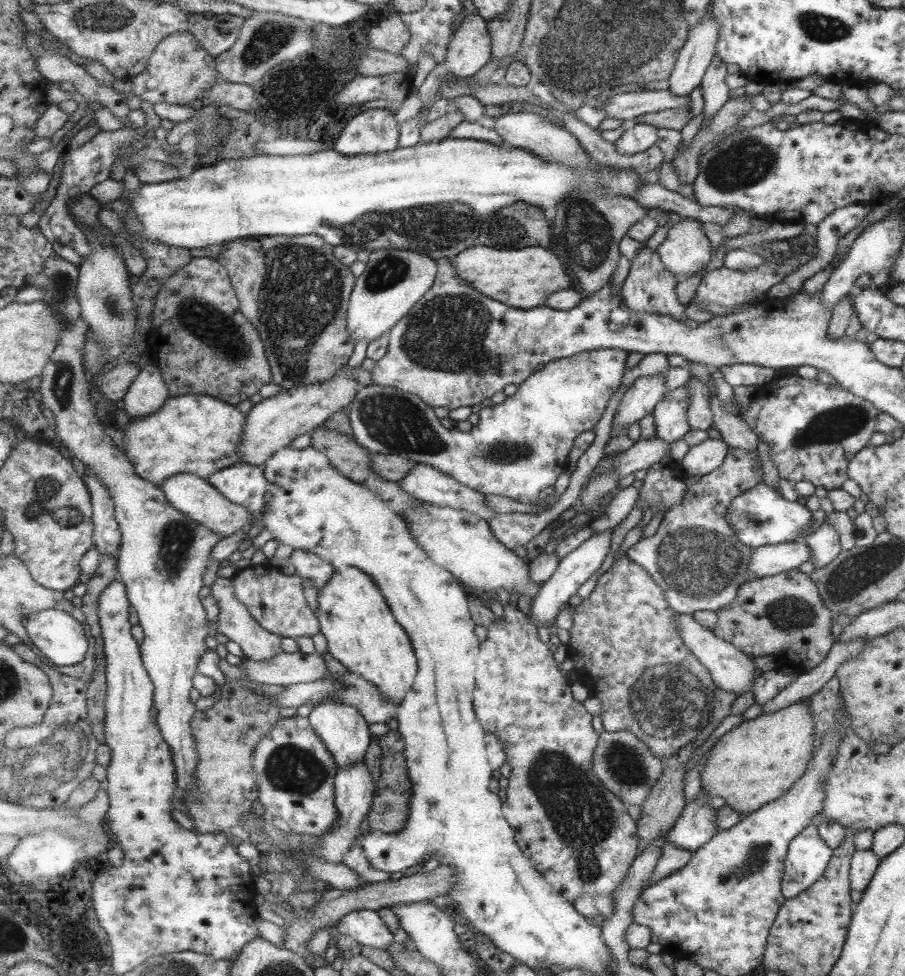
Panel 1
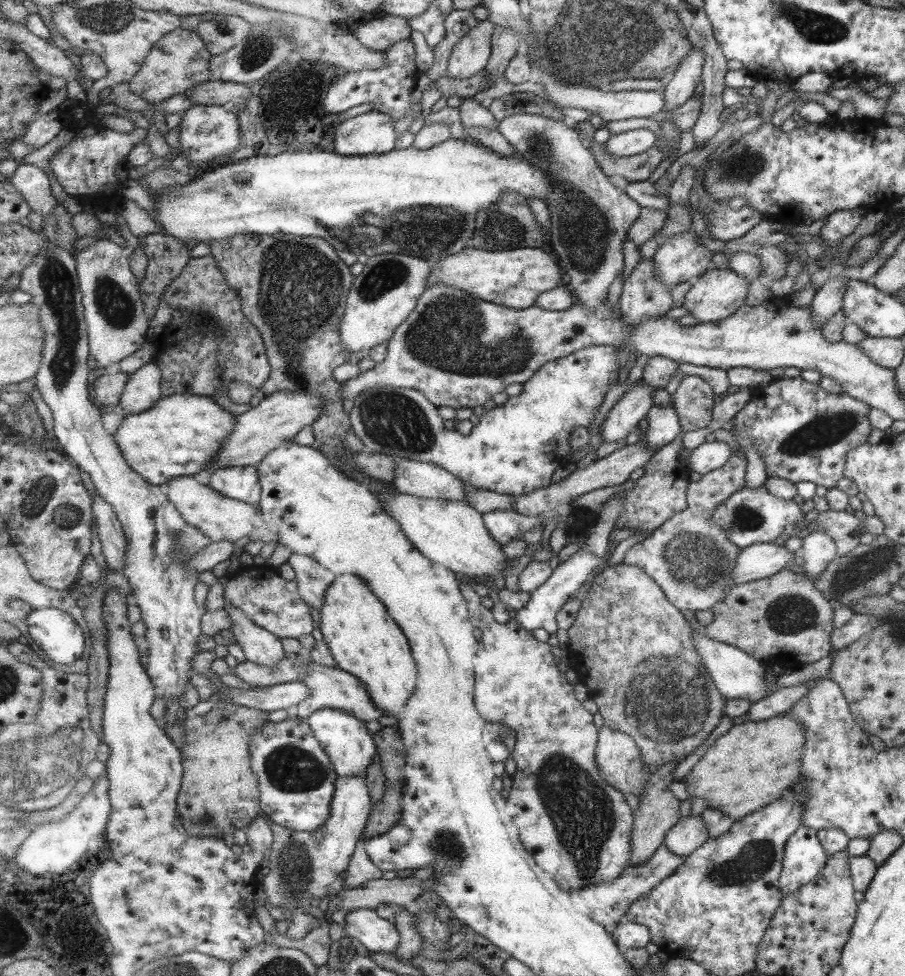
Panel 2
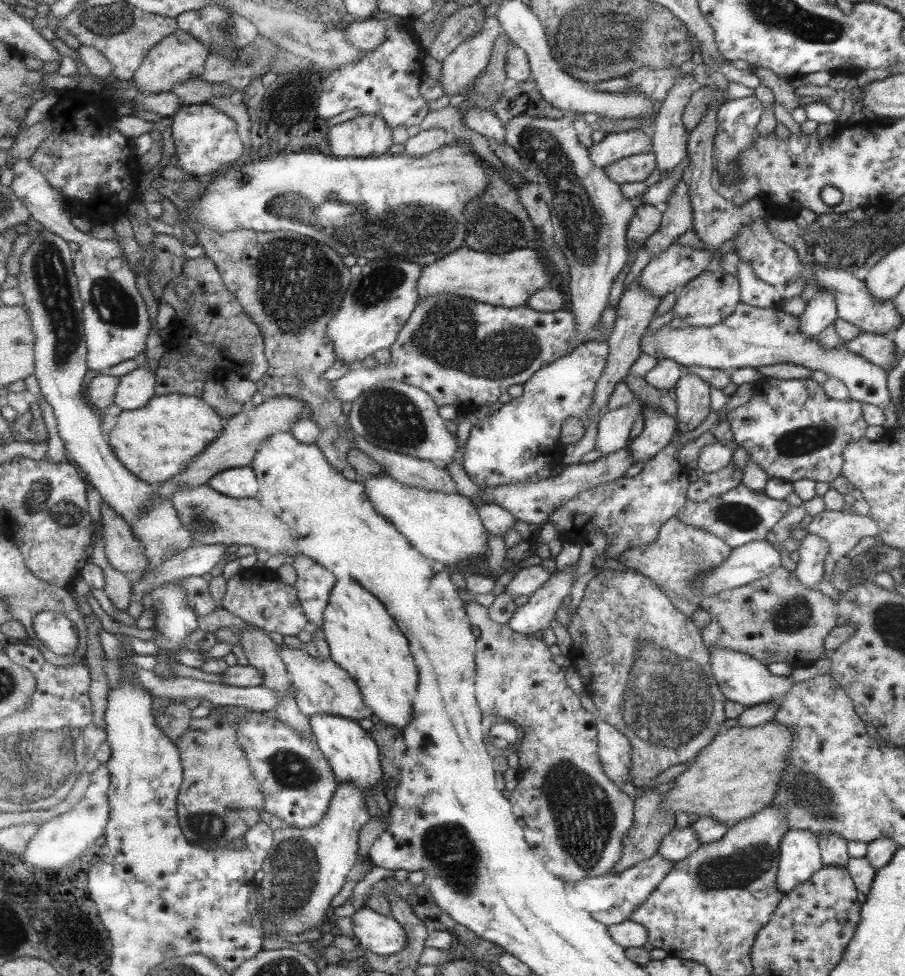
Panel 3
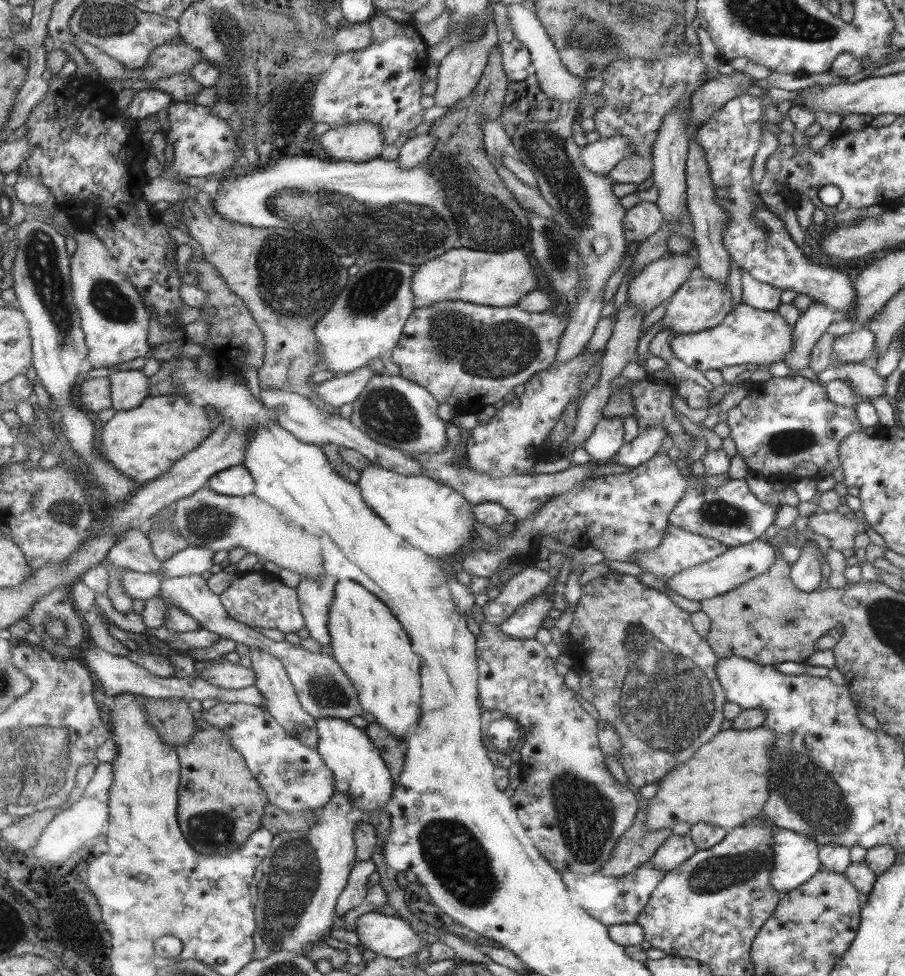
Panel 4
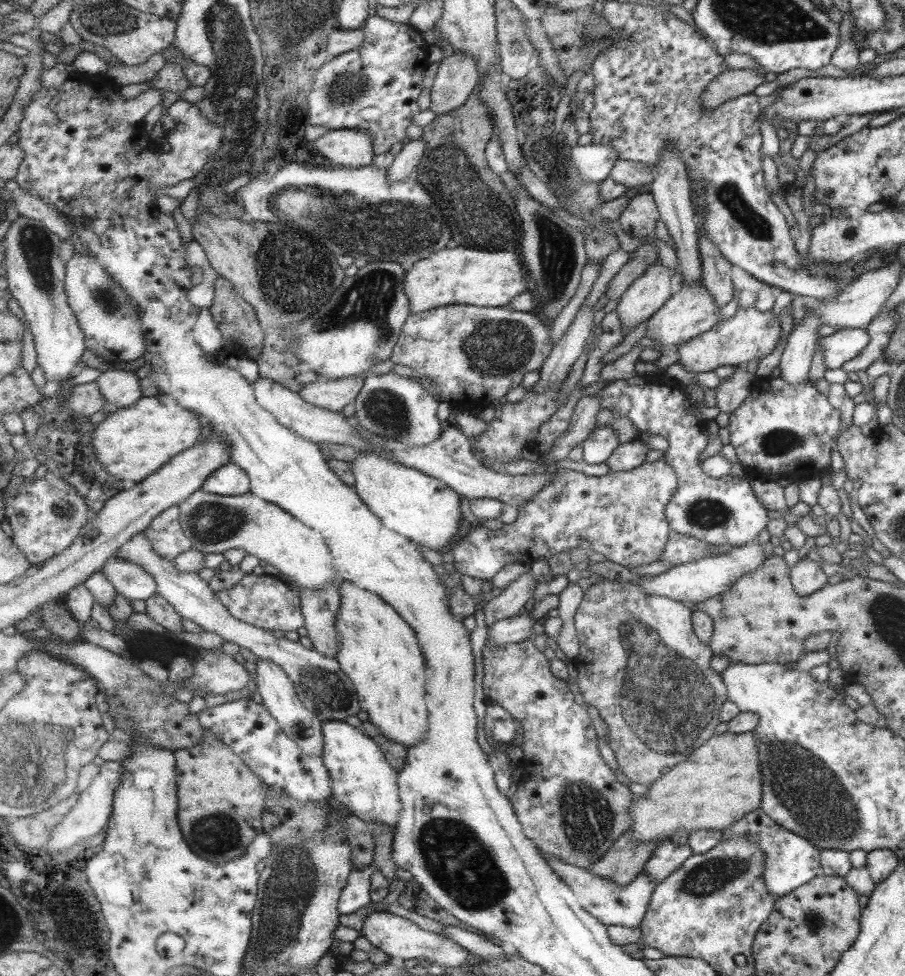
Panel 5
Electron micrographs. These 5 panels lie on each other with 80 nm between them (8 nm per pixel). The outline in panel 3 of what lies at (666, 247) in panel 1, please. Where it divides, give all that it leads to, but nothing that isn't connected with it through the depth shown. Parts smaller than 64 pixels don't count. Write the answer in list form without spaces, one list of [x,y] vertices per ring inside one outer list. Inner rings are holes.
[[[671,243],[663,252],[652,256],[637,277],[642,289],[655,297],[676,292],[690,279],[708,268],[712,254]]]

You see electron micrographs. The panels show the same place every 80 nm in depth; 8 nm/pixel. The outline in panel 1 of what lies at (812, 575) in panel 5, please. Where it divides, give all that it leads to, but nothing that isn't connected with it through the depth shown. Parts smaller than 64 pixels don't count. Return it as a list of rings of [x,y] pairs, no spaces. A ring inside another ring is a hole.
[[[818,524],[814,532],[807,534],[803,540],[809,548],[810,563],[815,569],[822,569],[840,552],[839,534],[829,524]]]

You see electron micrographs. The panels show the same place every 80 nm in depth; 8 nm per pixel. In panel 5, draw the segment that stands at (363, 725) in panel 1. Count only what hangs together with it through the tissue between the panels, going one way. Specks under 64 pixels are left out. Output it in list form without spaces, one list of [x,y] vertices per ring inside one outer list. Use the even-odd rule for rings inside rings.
[[[330,720],[324,721],[324,754],[323,760],[331,773],[332,798],[339,799],[353,815],[361,817],[367,824],[383,823],[391,825],[394,830],[400,819],[402,800],[400,797],[400,773],[387,760],[385,753],[376,740],[364,733],[360,728],[351,726],[345,721]]]

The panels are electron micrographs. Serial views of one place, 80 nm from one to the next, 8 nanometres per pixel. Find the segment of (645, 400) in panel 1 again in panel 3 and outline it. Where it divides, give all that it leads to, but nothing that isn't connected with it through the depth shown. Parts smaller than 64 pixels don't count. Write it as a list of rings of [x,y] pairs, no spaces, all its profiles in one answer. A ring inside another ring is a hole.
[[[636,399],[601,415],[597,423],[597,439],[593,449],[601,452],[601,455],[625,449],[635,415],[643,411],[644,405],[645,403]]]

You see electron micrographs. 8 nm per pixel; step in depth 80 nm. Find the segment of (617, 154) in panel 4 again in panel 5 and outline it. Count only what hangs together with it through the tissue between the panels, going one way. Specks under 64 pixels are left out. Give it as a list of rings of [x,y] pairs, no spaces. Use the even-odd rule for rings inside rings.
[[[589,143],[573,149],[573,164],[585,182],[601,183],[617,159],[616,150],[609,145]]]

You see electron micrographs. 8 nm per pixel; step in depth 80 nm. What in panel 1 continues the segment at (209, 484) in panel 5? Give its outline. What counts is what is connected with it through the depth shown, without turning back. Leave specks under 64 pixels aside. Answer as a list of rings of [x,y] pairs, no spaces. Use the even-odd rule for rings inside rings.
[[[241,463],[224,468],[208,478],[208,482],[218,488],[229,501],[249,509],[264,520],[264,506],[268,494],[266,466]]]

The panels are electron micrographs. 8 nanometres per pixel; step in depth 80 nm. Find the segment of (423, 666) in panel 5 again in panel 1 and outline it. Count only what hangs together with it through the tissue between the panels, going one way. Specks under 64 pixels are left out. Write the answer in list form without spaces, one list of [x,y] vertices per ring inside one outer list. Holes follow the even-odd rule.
[[[343,566],[335,576],[320,589],[318,597],[318,619],[321,632],[328,641],[328,652],[337,659],[351,673],[358,674],[372,682],[390,700],[401,704],[403,699],[411,693],[413,683],[416,682],[420,664],[416,650],[408,636],[408,632],[393,614],[388,600],[375,584],[373,576],[357,566]]]

